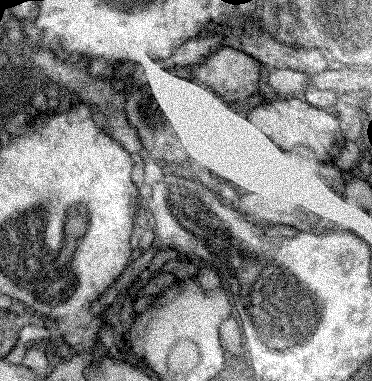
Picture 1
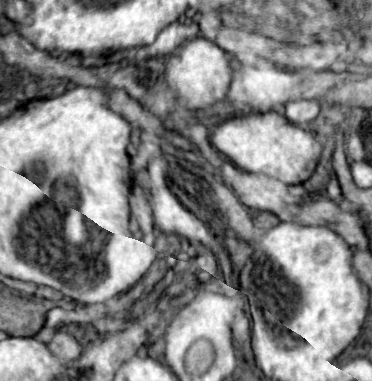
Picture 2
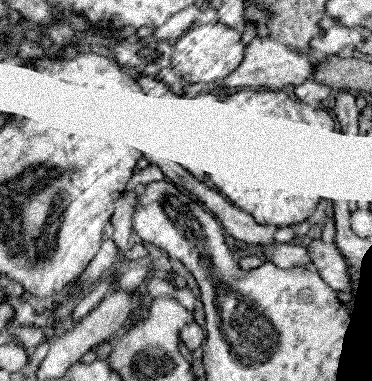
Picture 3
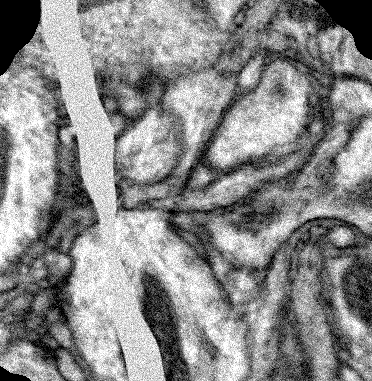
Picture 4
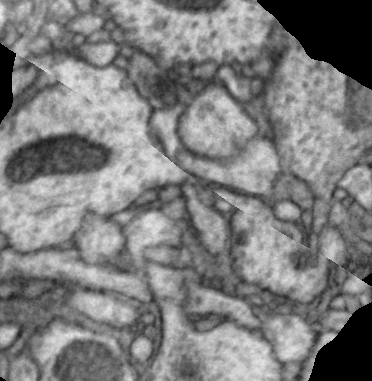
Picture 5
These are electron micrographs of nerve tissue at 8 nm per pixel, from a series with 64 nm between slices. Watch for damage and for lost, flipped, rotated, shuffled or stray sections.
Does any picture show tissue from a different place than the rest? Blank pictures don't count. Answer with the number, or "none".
none

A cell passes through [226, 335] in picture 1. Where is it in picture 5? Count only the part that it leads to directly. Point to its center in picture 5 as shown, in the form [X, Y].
[142, 349]

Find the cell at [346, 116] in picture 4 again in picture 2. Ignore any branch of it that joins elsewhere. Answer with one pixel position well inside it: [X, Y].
[354, 233]

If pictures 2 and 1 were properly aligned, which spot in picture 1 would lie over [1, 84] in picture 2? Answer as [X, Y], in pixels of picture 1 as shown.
[8, 92]

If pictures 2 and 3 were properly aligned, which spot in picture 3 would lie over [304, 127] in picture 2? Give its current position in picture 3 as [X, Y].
[314, 106]

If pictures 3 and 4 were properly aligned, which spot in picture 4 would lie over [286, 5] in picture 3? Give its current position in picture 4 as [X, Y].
[148, 31]

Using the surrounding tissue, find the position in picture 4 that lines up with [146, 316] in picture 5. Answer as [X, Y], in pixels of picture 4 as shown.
[311, 233]

